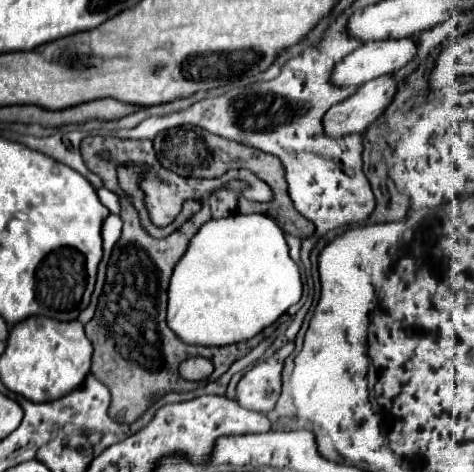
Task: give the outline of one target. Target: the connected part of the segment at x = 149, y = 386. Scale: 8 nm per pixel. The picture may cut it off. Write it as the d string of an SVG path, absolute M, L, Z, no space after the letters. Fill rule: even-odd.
M154 269L154 273L106 273L104 289L98 299L94 317L84 325L88 339L94 345L92 373L110 387L112 403L110 417L124 423L134 423L150 403L170 391L192 391L198 385L216 381L226 369L250 353L262 337L234 343L228 347L196 347L182 343L166 325L166 291L172 269ZM188 357L206 357L214 363L214 373L202 381L186 381L178 373L178 365Z

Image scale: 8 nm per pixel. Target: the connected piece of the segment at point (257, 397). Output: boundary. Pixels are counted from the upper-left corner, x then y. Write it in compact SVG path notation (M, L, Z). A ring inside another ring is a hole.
M286 343L272 357L256 363L238 383L236 399L244 409L268 413L274 409L280 387L282 387L282 367L284 359L294 351L294 343Z

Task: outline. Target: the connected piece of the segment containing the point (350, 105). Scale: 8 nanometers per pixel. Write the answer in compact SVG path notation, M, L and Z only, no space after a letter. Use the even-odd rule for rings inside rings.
M384 75L364 83L356 89L354 95L328 109L322 119L324 133L332 139L352 133L364 133L366 127L378 115L382 115L394 93L396 81L392 75Z

